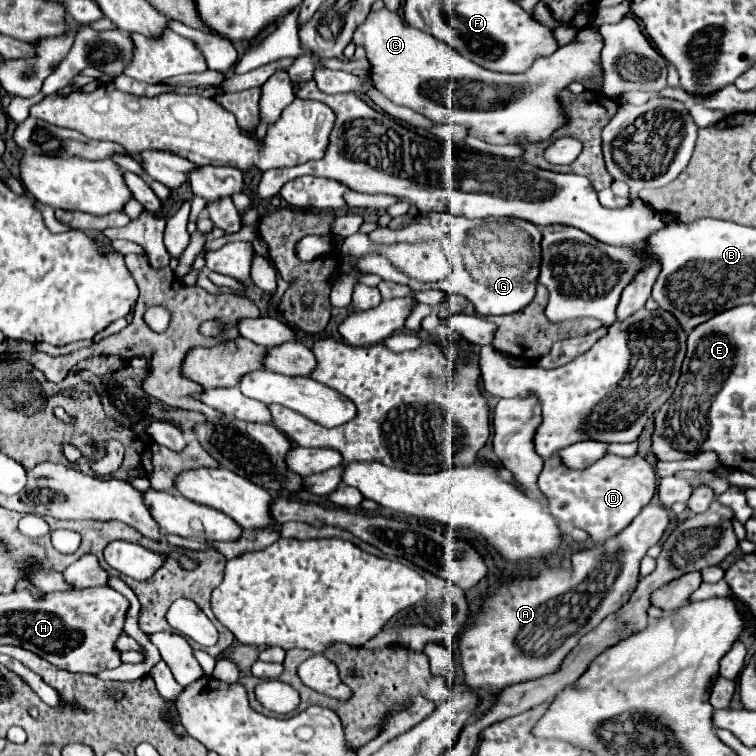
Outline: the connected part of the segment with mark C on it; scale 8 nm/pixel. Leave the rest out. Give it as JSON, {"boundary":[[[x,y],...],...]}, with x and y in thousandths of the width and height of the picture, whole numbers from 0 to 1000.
{"boundary":[[[507,11],[501,16],[488,16],[485,26],[470,40],[467,48],[470,58],[478,58],[485,66],[485,79],[493,93],[493,111],[496,116],[520,138],[538,140],[560,153],[565,153],[573,161],[586,164],[607,164],[623,172],[626,180],[647,188],[647,190],[681,190],[681,188],[718,188],[731,180],[734,172],[750,164],[745,140],[739,135],[739,122],[747,119],[758,108],[776,108],[776,106],[798,106],[795,95],[795,66],[798,66],[798,48],[792,45],[790,34],[769,37],[761,50],[742,61],[734,71],[724,77],[713,77],[697,95],[692,98],[665,98],[665,95],[649,95],[618,77],[612,77],[607,69],[586,58],[583,53],[575,53],[565,42],[557,42],[552,37],[544,37],[541,32],[533,32],[530,21]]]}

